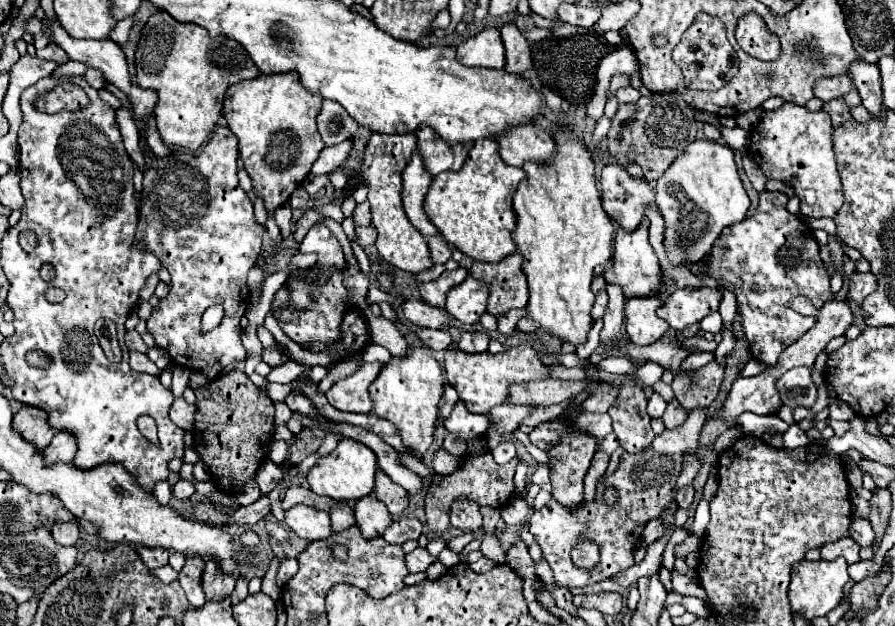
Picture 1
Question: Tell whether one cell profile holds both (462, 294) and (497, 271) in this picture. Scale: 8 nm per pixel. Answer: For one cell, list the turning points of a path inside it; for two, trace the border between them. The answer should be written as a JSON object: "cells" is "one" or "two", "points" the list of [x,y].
{"cells":"two","points":[[469,275],[472,276],[472,278],[482,280],[482,282],[486,283],[486,286],[488,287],[489,298],[487,301],[486,312]]}

